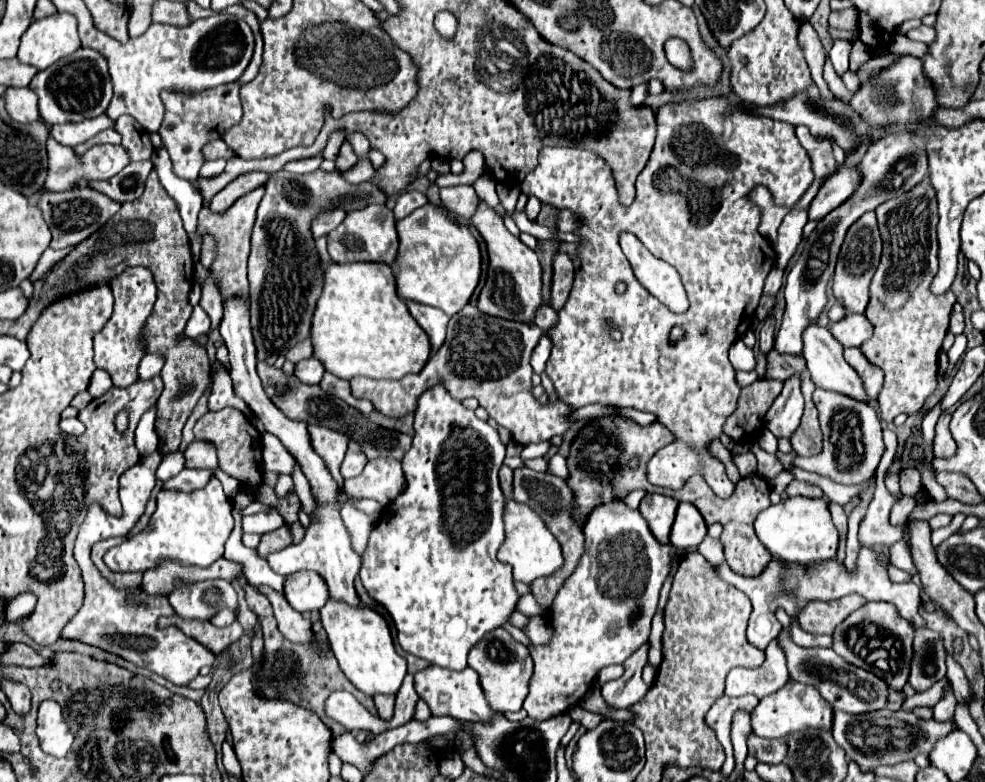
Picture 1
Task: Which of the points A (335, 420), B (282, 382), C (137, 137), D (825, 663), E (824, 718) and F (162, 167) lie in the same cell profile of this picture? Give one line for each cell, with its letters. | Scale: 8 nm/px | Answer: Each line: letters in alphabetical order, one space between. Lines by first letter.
A B
C
D
E
F

